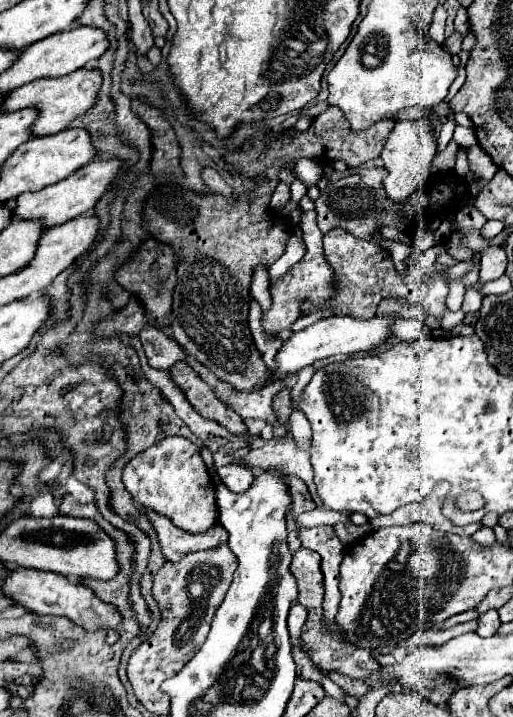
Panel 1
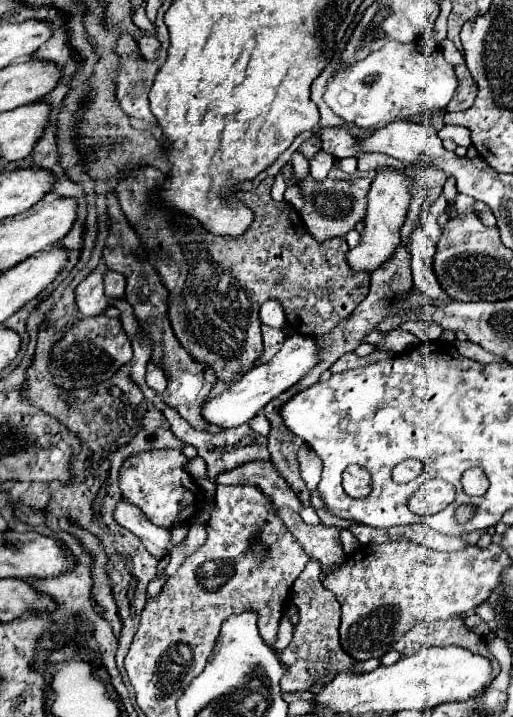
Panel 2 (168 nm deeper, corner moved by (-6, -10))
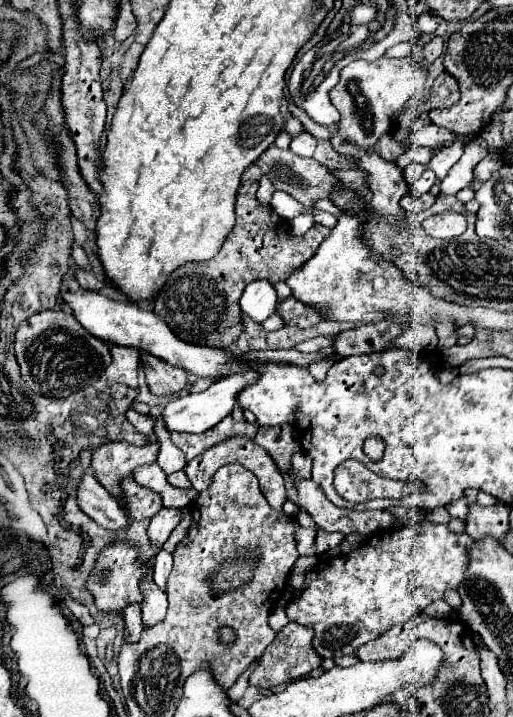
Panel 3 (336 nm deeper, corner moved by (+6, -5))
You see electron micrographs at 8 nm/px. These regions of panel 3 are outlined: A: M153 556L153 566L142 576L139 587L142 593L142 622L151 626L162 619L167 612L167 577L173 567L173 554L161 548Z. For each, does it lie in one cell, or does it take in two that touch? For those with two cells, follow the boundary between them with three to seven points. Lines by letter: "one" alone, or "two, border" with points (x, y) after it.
A: two, border (152, 566), (153, 580), (164, 590)

